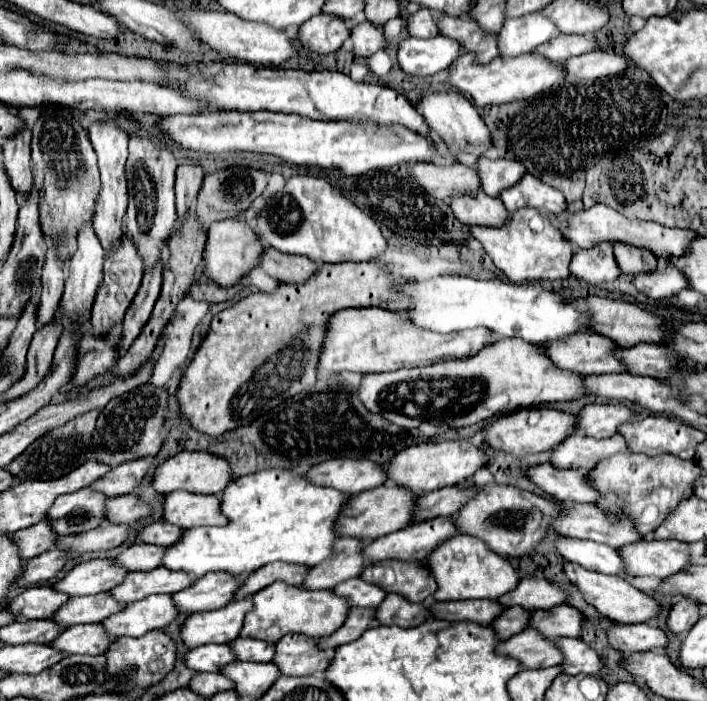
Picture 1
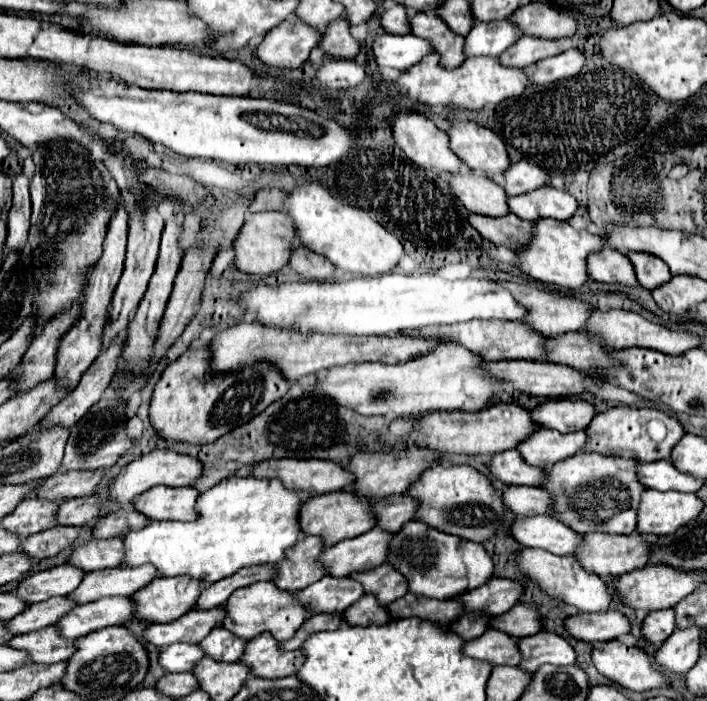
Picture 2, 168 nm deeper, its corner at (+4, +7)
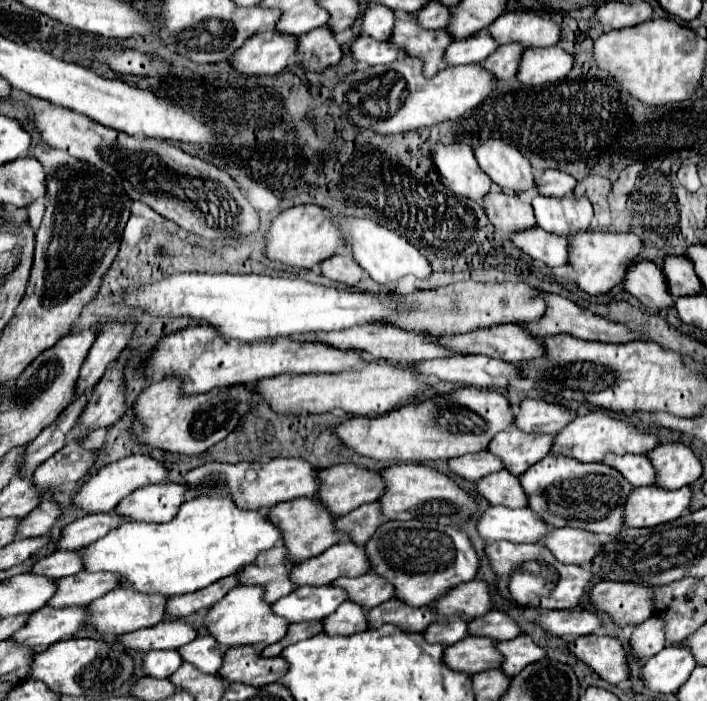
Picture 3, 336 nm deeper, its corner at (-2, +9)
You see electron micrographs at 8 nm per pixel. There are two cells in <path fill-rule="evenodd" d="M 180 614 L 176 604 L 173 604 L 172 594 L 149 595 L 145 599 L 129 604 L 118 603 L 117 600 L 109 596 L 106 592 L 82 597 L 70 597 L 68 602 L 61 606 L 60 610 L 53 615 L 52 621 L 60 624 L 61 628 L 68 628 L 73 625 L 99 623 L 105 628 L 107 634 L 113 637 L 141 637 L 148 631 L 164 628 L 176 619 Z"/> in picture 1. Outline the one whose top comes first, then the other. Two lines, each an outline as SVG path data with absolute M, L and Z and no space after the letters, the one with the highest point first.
M106 592L82 597L70 597L53 615L52 621L60 624L61 628L73 625L99 623L108 619L109 615L123 610L125 603L118 603Z
M156 594L125 604L123 610L109 615L100 625L113 637L141 637L148 631L162 630L179 614L176 604L173 604L172 594Z

